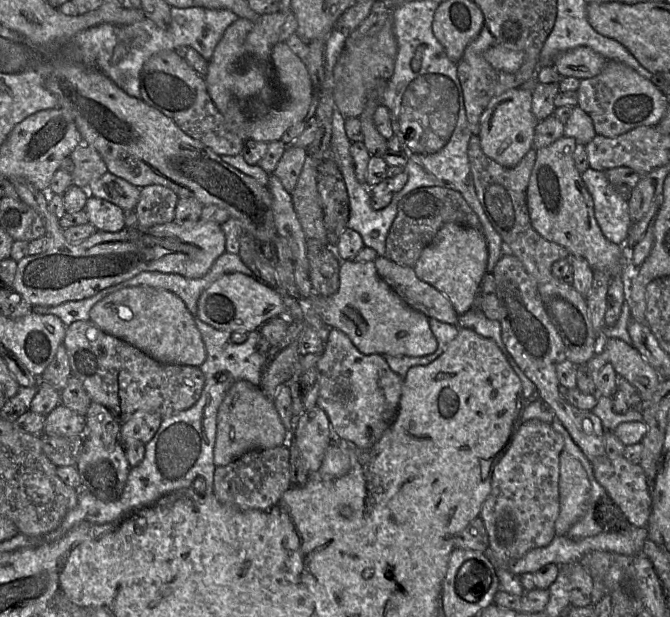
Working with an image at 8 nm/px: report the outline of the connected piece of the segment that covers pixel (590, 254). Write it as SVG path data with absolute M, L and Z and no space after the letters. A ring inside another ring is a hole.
M563 136L536 151L526 193L531 224L544 239L565 247L570 256L585 258L593 270L607 272L611 278L621 277L627 266L625 247L607 240L597 223L593 198L575 166L577 143Z

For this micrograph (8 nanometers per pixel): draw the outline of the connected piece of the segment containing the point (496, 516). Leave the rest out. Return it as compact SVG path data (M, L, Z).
M532 419L526 422L523 422L517 433L515 434L510 447L504 454L504 456L501 458L501 460L496 464L493 470L492 475L492 482L491 482L491 492L488 498L485 500L479 518L483 520L487 534L489 539L489 546L488 548L492 551L493 556L495 558L495 570L499 579L500 583L500 589L504 592L508 592L513 595L517 595L522 597L525 593L525 590L520 583L519 577L512 574L508 567L511 565L514 561L520 559L523 557L528 551L540 548L543 546L548 545L553 538L556 536L555 534L555 522L559 514L559 476L560 476L560 454L564 450L564 438L560 433L554 430L554 428L551 426L551 424L542 422L537 419Z

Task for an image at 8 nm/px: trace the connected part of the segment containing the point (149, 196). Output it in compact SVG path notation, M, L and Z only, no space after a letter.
M148 185L140 188L139 201L133 210L137 225L151 227L174 220L178 195L162 185Z

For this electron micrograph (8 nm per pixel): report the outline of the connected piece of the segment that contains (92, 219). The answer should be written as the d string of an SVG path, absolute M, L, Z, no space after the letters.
M90 196L84 210L89 223L99 231L118 232L125 227L123 210L106 200Z

